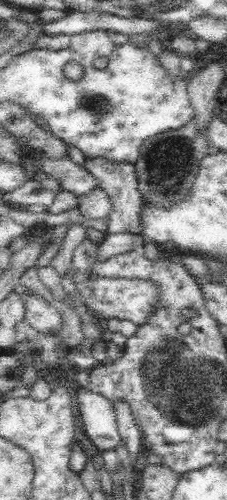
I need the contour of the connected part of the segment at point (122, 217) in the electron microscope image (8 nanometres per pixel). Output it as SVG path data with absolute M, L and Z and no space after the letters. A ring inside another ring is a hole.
M86 157L84 166L93 174L98 185L105 189L110 199L109 228L105 234L123 233L123 231L142 233L138 218L142 195L139 191L139 174L137 174L134 163L119 163L111 161L107 157Z

